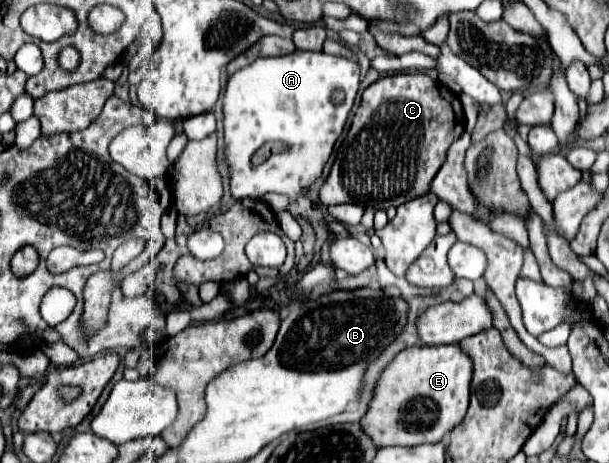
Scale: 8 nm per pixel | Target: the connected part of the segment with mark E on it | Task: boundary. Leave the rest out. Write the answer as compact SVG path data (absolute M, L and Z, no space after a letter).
M458 345L406 347L380 373L360 427L376 447L440 443L466 415L470 379L472 361Z

